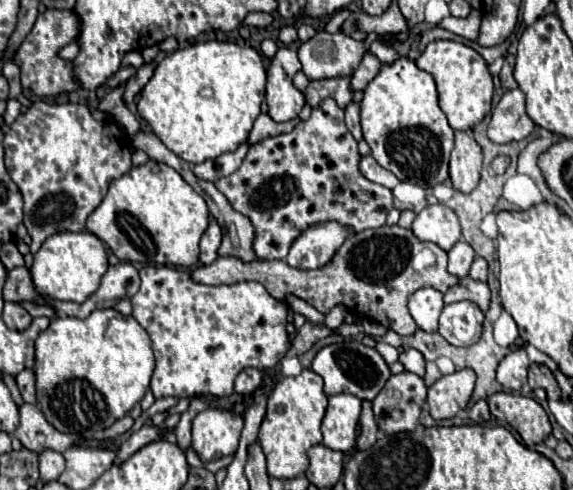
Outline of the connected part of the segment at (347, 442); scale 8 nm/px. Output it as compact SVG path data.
M332 395L322 421L324 445L334 451L350 451L356 441L356 427L360 423L362 401L354 395Z

